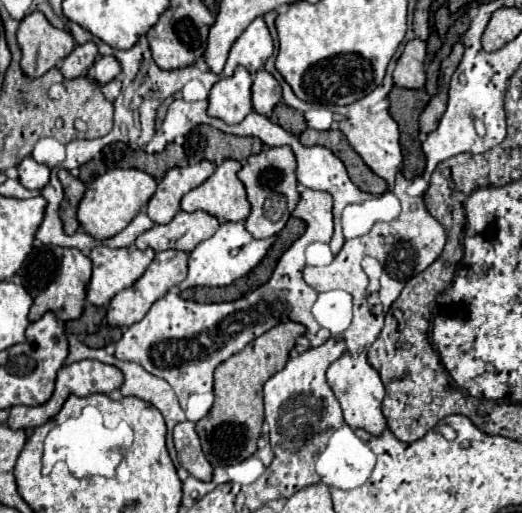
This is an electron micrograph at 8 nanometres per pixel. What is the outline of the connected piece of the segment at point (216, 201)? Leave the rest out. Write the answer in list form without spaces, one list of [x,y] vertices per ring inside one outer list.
[[[225,160],[219,164],[209,180],[183,196],[181,208],[185,212],[203,210],[221,222],[239,222],[251,214],[251,204],[243,182],[237,178],[241,162]]]

